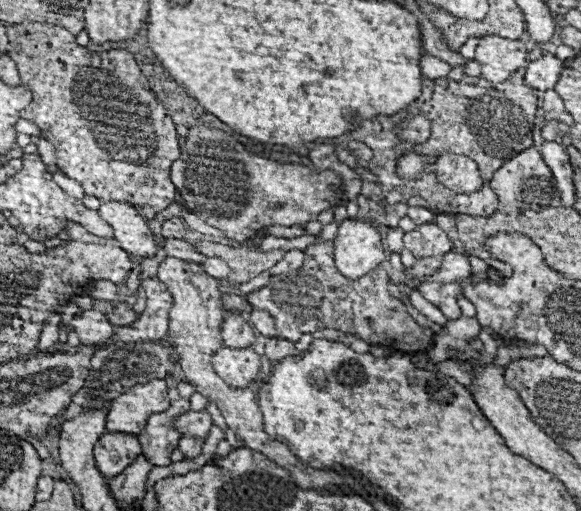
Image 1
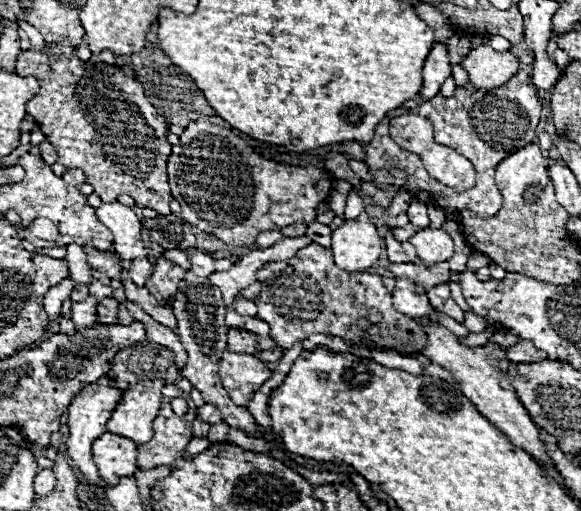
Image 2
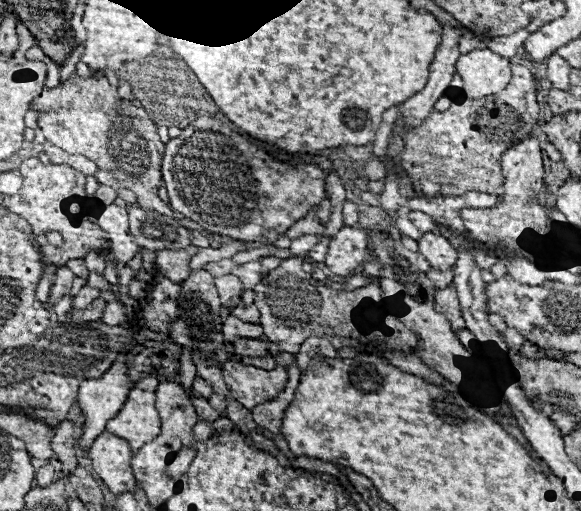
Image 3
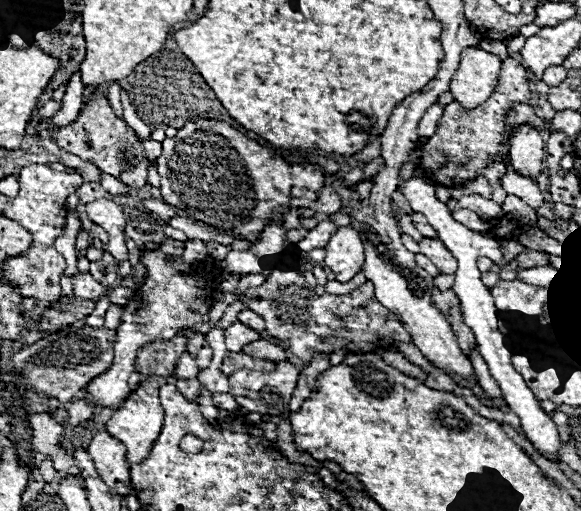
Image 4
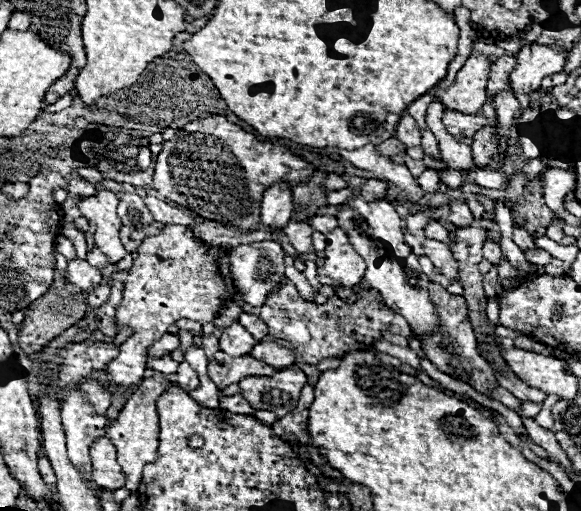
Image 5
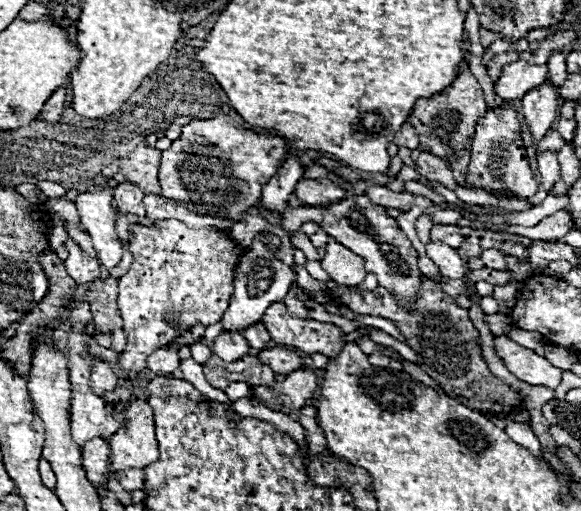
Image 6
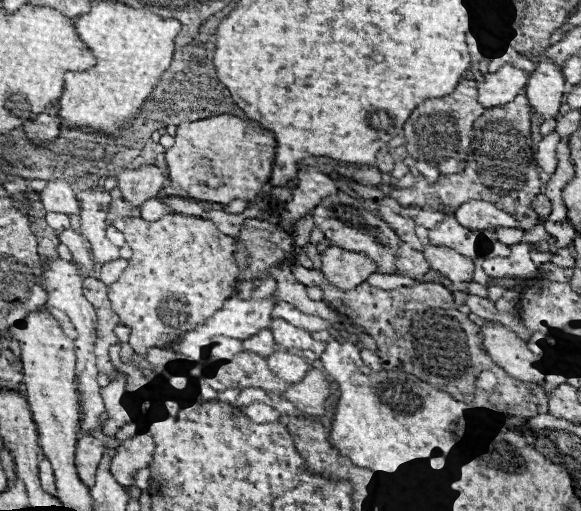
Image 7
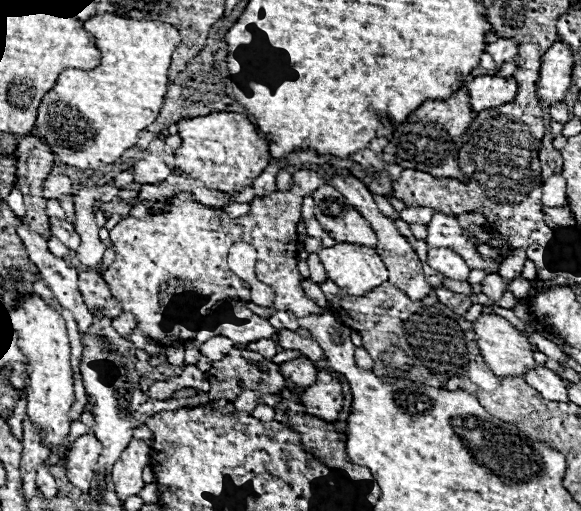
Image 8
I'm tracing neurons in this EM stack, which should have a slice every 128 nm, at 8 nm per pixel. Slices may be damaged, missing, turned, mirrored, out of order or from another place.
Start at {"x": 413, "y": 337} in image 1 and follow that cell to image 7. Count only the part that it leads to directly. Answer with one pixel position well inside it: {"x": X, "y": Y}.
{"x": 285, "y": 334}

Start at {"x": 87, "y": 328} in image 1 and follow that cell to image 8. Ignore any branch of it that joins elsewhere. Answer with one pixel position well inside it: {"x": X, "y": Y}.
{"x": 60, "y": 229}

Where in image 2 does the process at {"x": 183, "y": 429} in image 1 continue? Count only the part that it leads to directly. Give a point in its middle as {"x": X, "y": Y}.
{"x": 209, "y": 413}

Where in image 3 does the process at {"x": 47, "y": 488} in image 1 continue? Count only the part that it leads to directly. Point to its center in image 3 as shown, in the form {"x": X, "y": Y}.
{"x": 46, "y": 475}

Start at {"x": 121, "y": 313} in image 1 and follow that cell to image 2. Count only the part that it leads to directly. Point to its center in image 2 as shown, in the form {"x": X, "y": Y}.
{"x": 107, "y": 310}

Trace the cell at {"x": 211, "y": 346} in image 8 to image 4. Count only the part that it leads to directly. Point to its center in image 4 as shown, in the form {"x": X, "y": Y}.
{"x": 237, "y": 336}

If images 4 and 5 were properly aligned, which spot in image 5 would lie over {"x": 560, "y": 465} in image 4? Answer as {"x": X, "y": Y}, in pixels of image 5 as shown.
{"x": 560, "y": 465}

